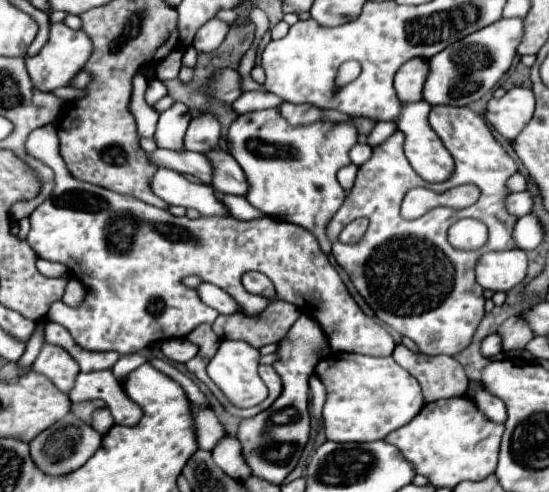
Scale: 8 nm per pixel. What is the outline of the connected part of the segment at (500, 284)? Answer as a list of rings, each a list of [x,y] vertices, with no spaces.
[[[521,249],[483,253],[475,267],[477,283],[491,291],[511,291],[527,275],[527,253]]]

